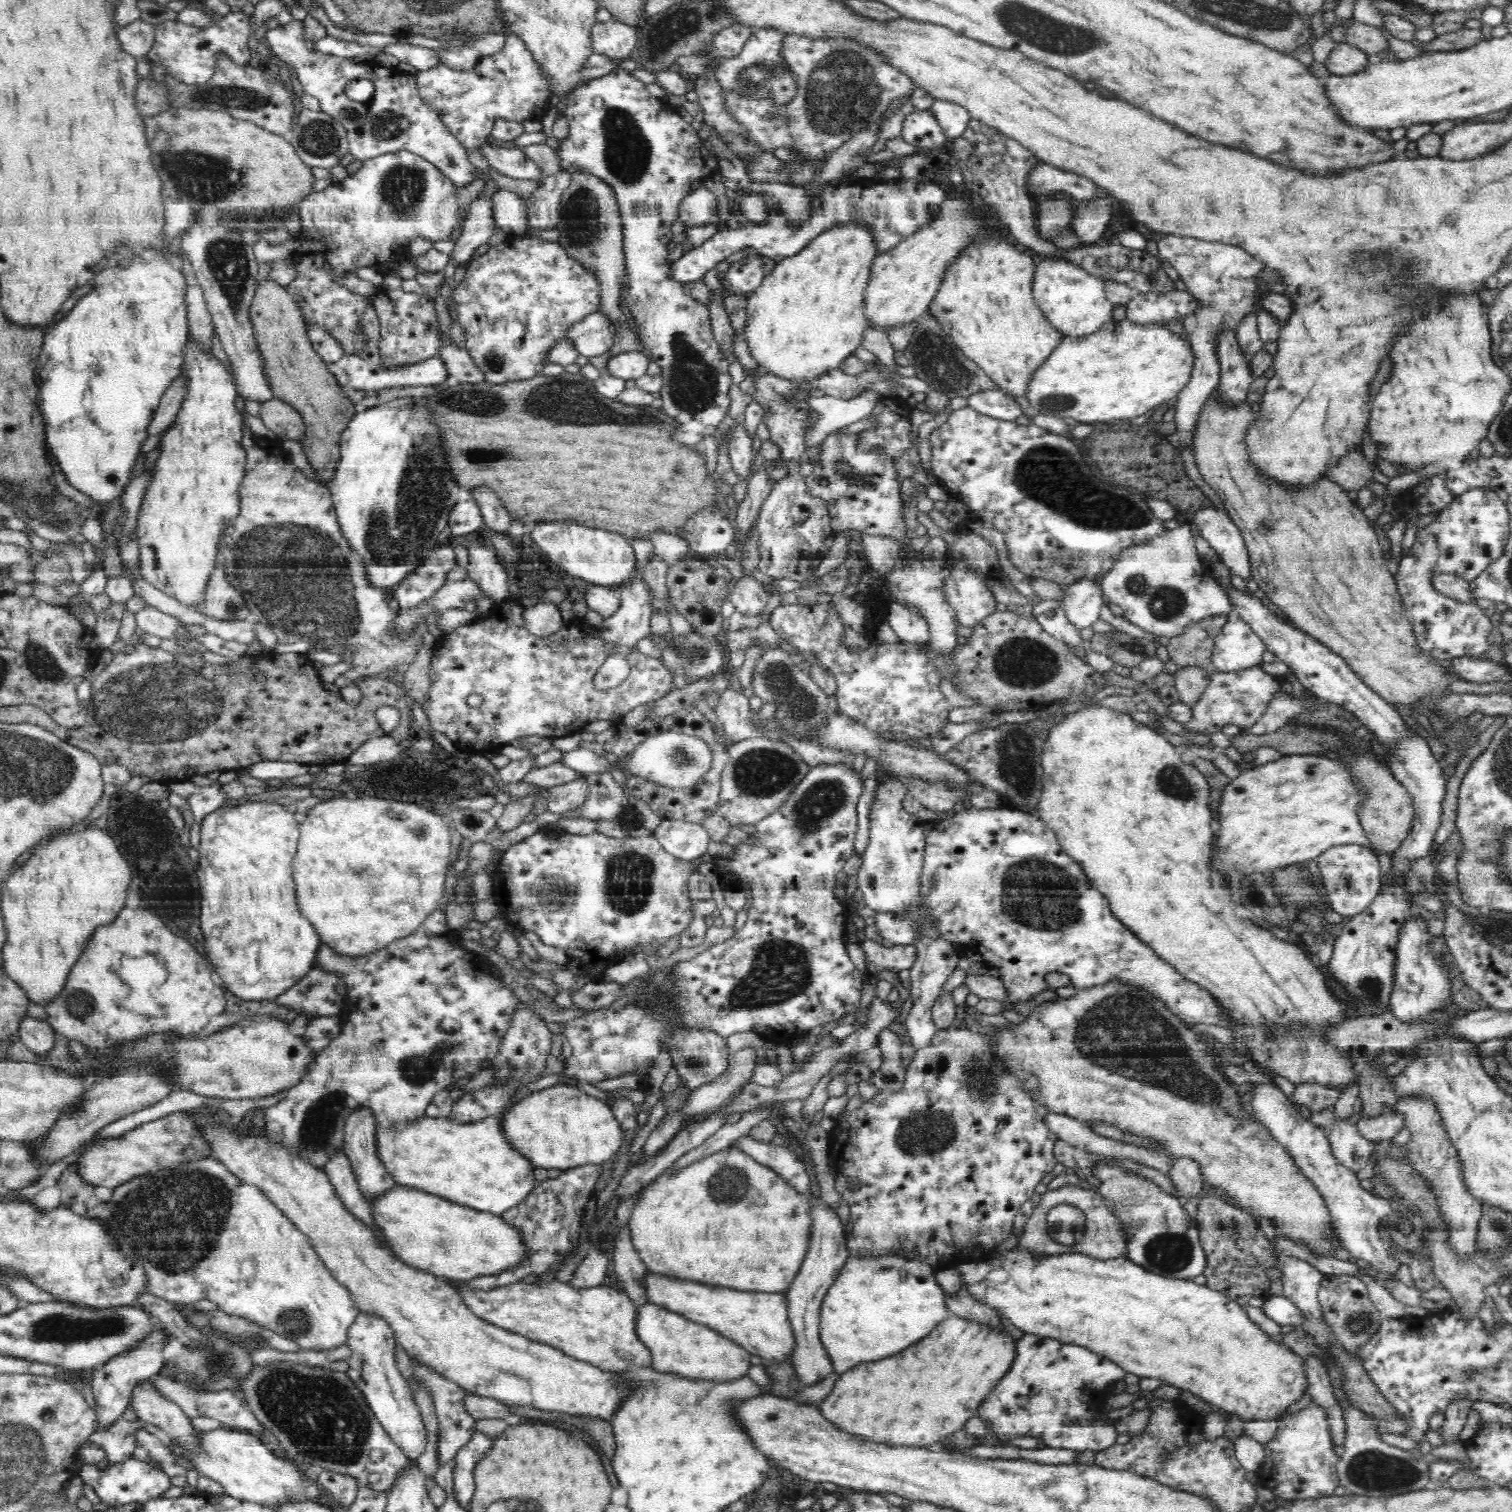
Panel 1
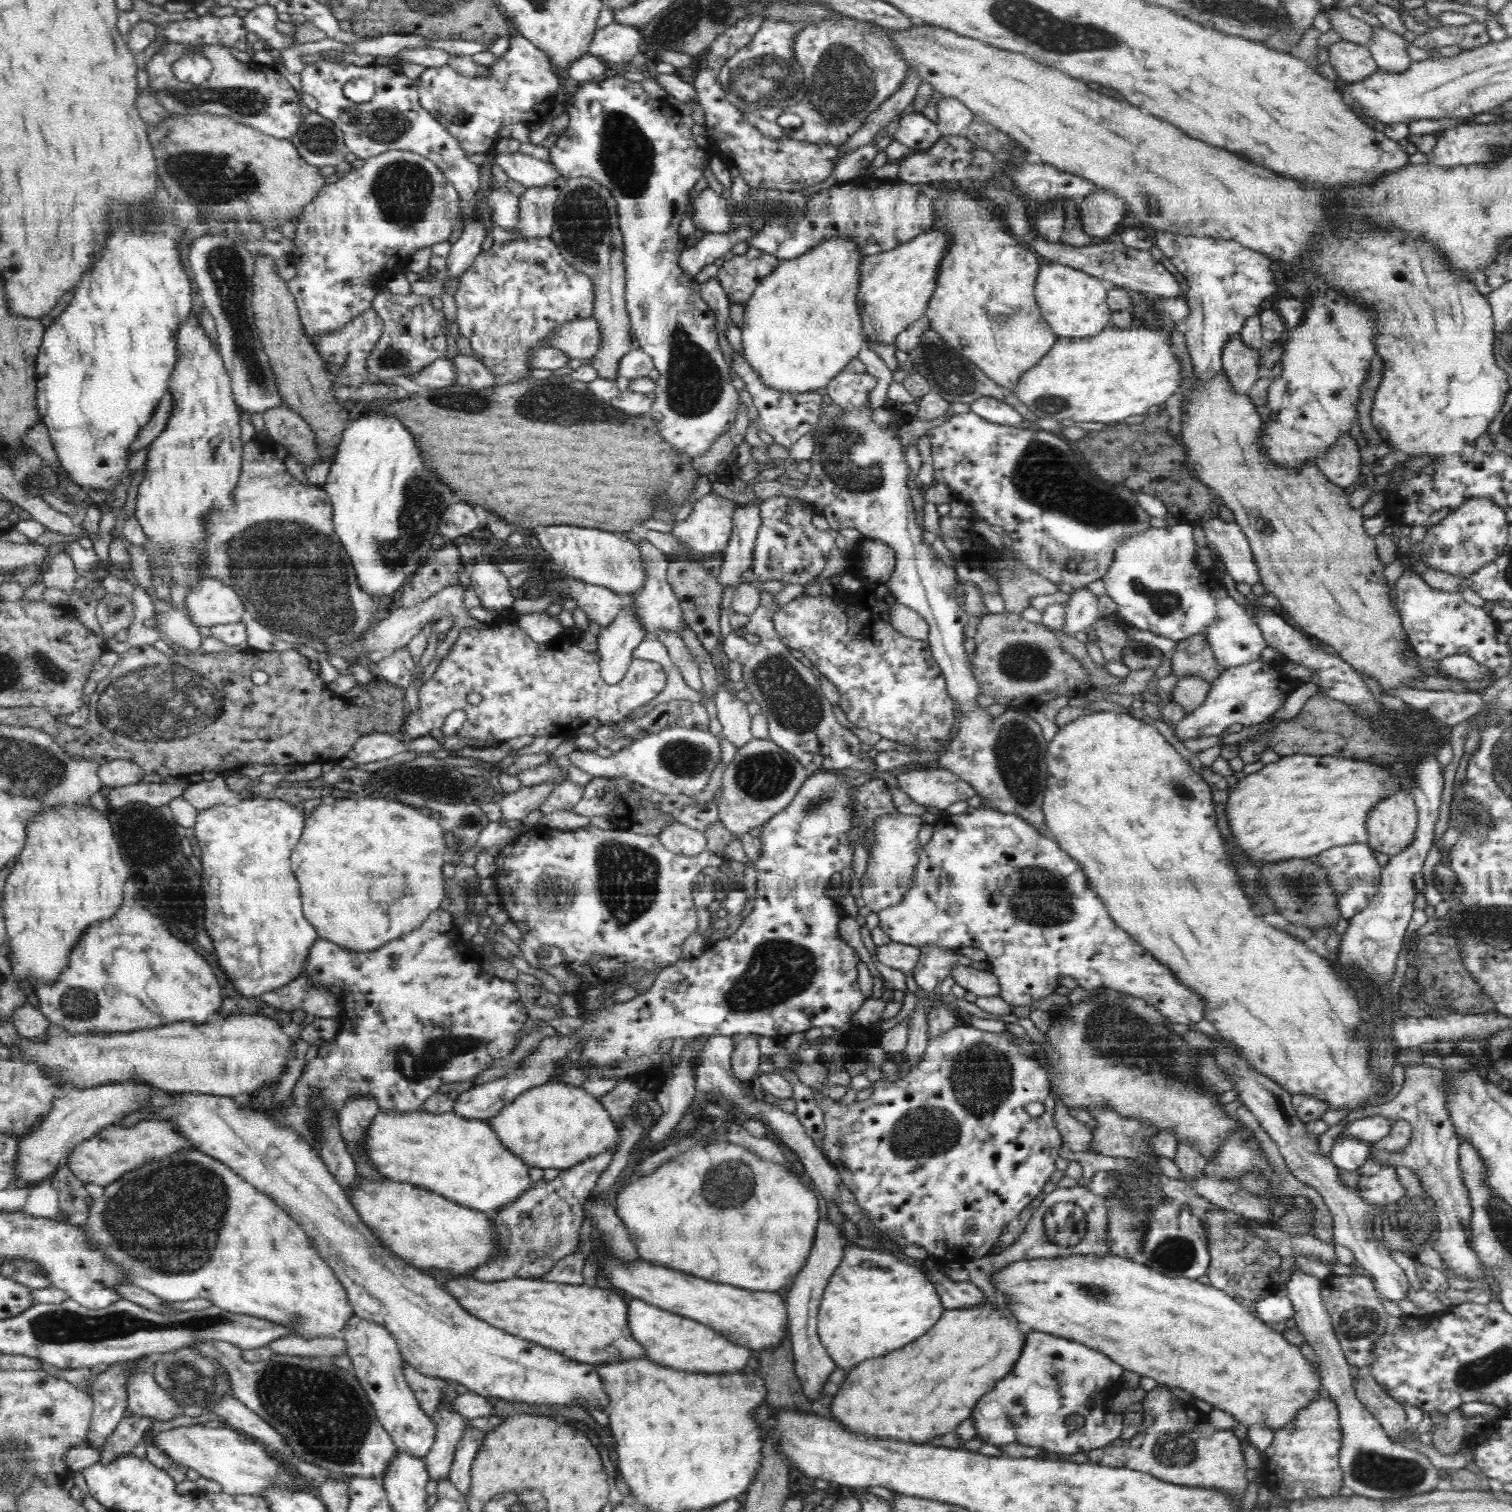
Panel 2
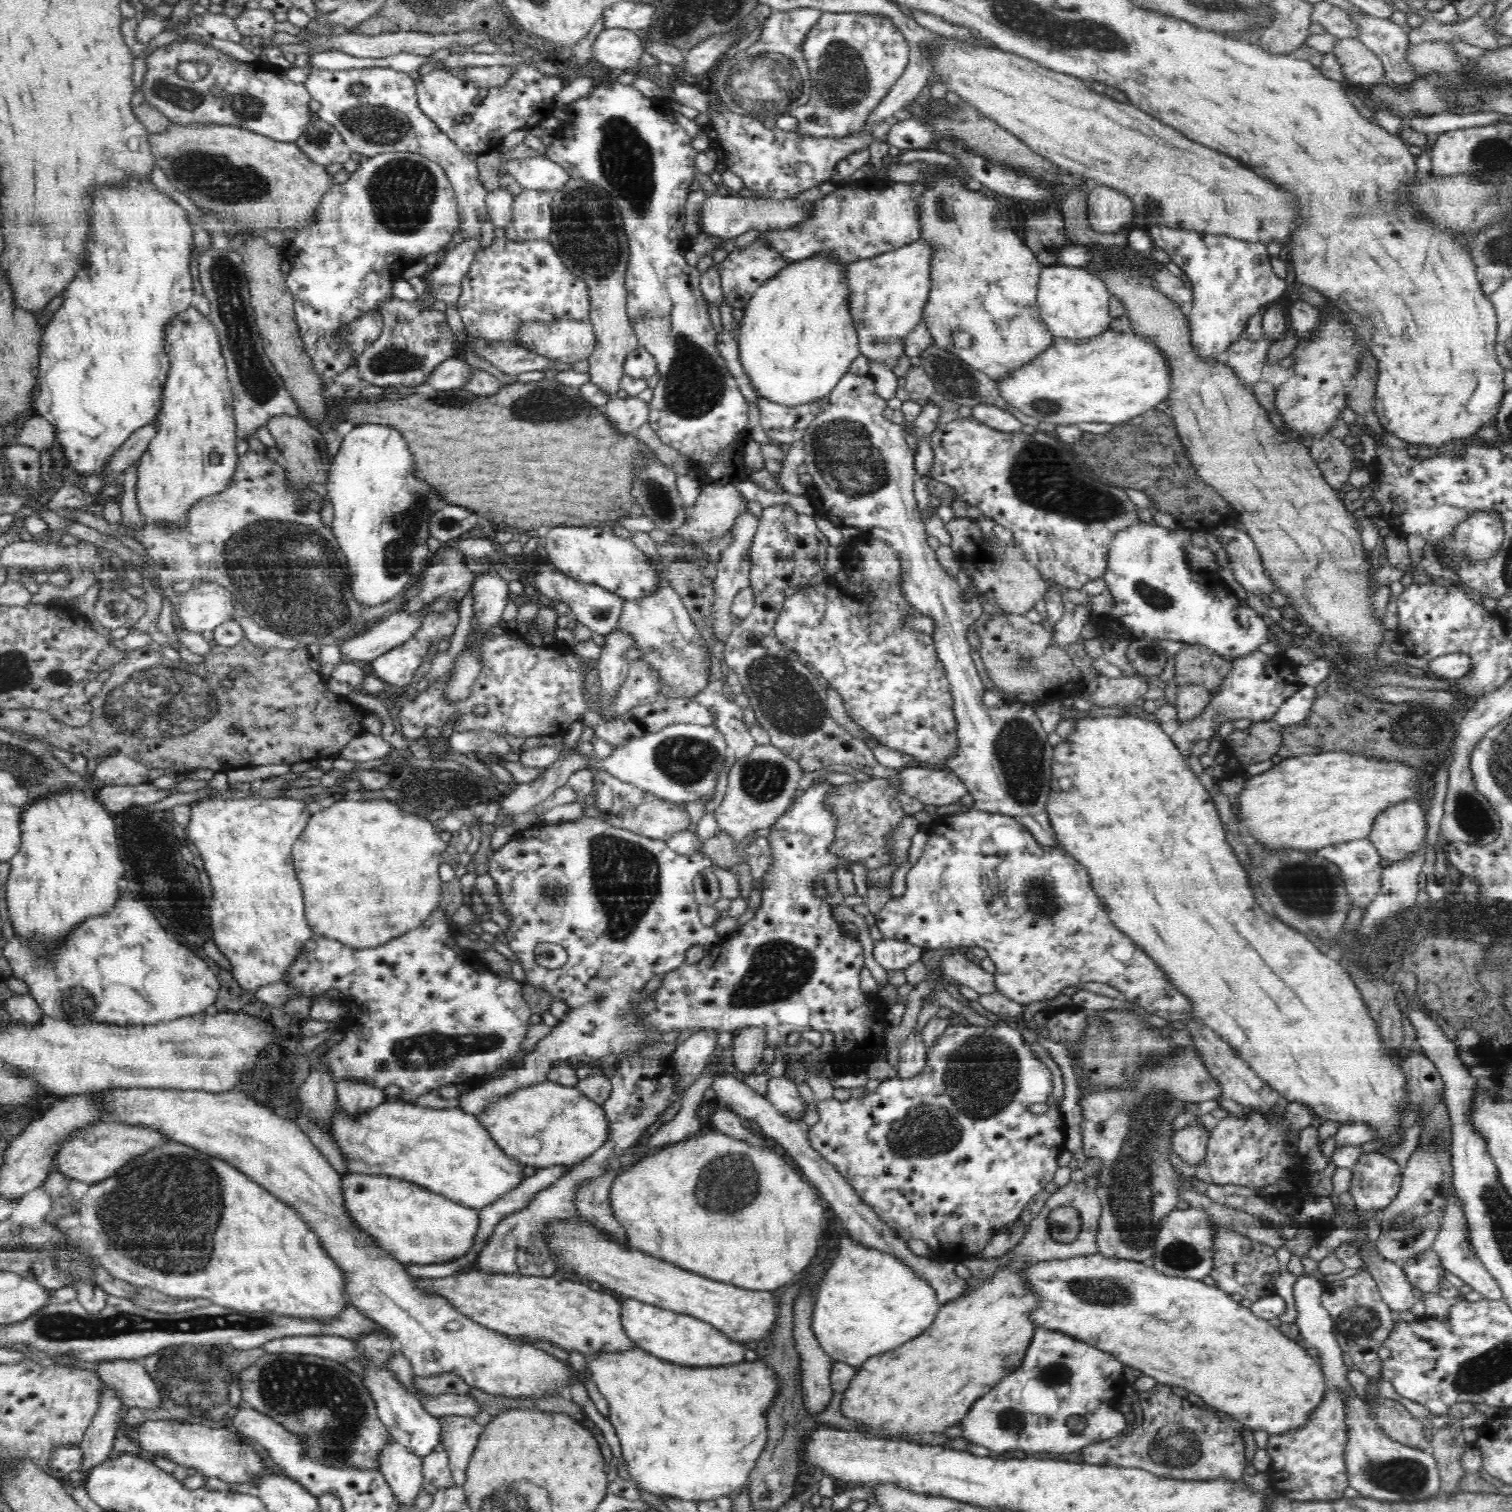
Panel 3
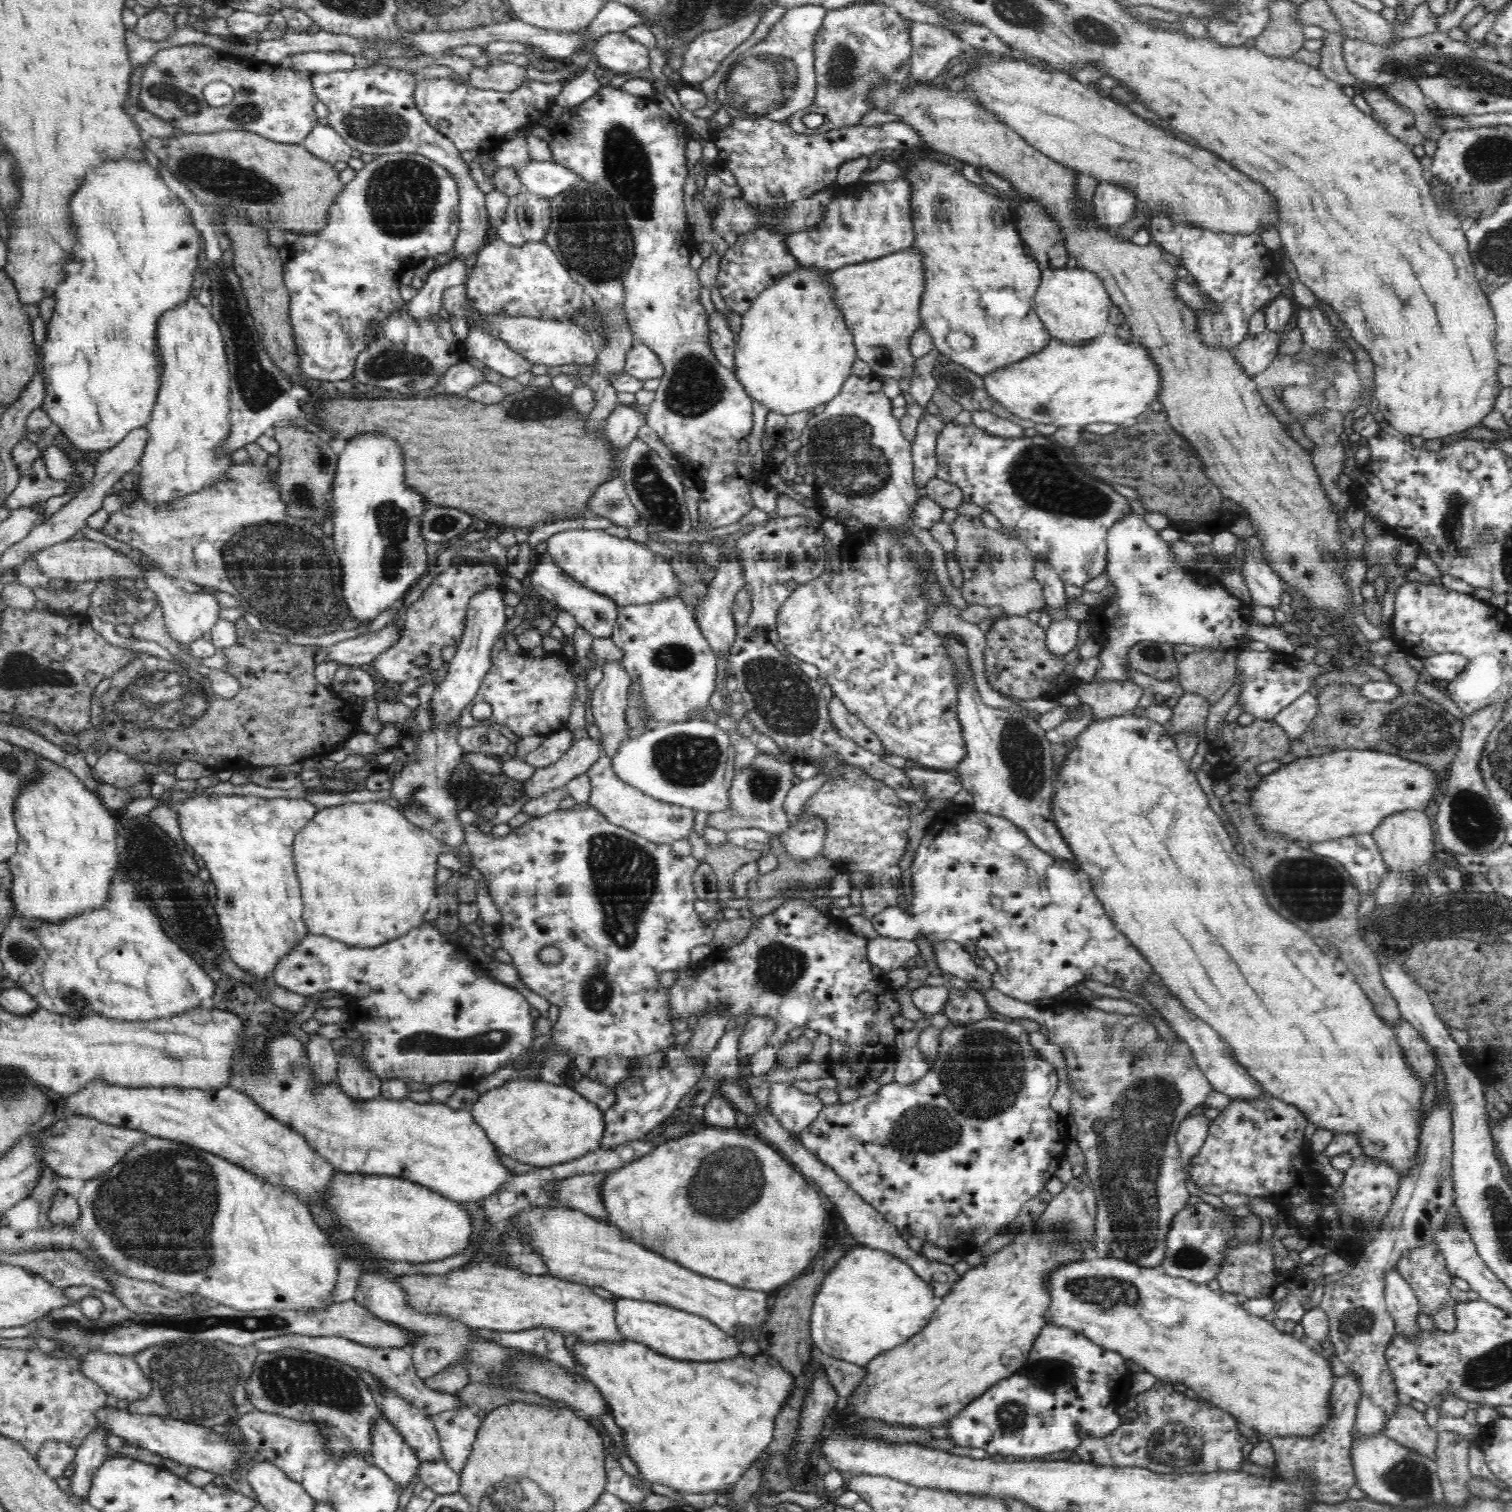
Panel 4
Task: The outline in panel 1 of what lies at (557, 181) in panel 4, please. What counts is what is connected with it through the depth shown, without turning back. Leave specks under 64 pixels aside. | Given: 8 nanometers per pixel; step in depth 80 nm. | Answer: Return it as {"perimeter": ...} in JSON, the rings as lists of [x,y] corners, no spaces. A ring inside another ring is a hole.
{"perimeter":[[[495,142],[481,144],[475,151],[488,160],[492,170],[503,175],[520,180],[542,181],[542,171],[534,160],[526,157],[522,148],[506,148],[496,145]]]}

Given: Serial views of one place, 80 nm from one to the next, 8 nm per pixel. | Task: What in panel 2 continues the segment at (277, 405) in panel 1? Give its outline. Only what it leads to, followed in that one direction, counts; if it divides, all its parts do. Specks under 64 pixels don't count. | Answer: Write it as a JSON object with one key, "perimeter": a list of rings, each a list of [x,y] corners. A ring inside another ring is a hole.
{"perimeter":[[[274,407],[263,412],[263,420],[269,436],[286,446],[298,464],[318,462],[314,431],[298,413],[288,407]]]}

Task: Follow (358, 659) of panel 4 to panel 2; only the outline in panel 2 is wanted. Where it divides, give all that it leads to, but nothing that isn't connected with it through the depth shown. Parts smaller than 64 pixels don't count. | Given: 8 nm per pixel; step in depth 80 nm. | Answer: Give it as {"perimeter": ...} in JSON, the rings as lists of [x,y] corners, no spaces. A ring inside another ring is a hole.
{"perimeter":[[[452,585],[444,587],[435,595],[428,598],[428,600],[415,607],[404,608],[402,606],[399,609],[393,610],[387,618],[376,623],[374,628],[372,628],[372,630],[370,630],[370,632],[362,638],[362,640],[356,640],[356,642],[365,654],[380,657],[387,652],[392,653],[396,649],[406,647],[408,642],[410,642],[414,636],[418,635],[423,626],[426,626],[428,622],[433,623],[443,616],[454,616],[453,626],[449,629],[445,640],[441,643],[437,643],[437,649],[435,650],[436,655],[434,656],[434,659],[424,668],[422,676],[424,680],[422,680],[422,683],[425,683],[426,681],[432,679],[433,673],[437,669],[439,662],[445,657],[449,649],[456,642],[458,634],[462,628],[472,627],[483,629],[487,625],[486,622],[481,622],[469,615],[469,610],[466,609],[466,606],[464,605],[464,594],[466,594],[467,588],[470,588],[470,586],[465,587],[463,585]]]}

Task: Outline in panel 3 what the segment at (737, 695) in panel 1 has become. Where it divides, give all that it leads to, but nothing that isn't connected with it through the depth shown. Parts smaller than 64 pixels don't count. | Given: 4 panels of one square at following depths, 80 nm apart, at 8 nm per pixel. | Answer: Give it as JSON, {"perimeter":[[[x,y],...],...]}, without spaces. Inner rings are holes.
{"perimeter":[[[713,680],[704,690],[700,690],[694,700],[702,706],[709,707],[714,712],[717,729],[724,735],[735,759],[750,756],[755,748],[755,740],[750,735],[744,720],[744,710],[734,703],[733,698],[722,690],[723,682]]]}

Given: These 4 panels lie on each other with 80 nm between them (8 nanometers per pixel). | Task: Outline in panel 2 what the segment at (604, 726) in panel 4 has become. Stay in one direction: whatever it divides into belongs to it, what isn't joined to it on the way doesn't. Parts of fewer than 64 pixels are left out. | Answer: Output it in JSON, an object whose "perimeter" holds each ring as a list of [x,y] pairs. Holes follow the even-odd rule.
{"perimeter":[[[638,594],[629,596],[628,604],[622,607],[608,626],[600,629],[597,636],[599,673],[606,684],[618,684],[628,674],[634,659],[632,652],[646,638],[633,608],[637,597]]]}

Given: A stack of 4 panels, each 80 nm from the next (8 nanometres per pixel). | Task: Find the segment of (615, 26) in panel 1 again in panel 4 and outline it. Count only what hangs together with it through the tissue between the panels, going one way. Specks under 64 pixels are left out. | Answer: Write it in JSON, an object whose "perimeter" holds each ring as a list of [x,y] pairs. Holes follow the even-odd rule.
{"perimeter":[[[620,32],[602,36],[593,46],[599,64],[617,74],[648,69],[648,52],[647,46]]]}

